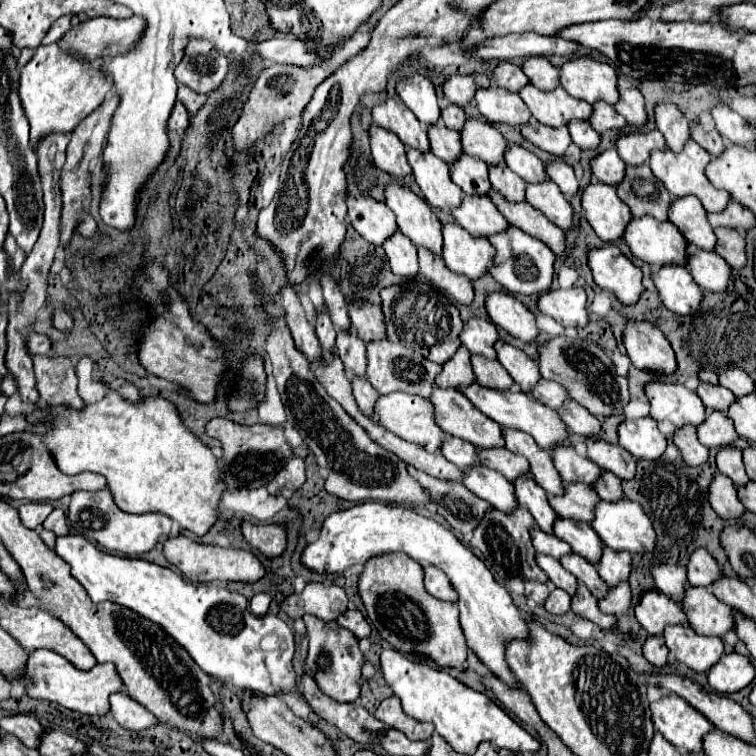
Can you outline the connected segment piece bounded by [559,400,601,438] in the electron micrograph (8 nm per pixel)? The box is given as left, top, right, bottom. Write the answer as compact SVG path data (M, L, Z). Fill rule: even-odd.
M573 400L567 402L567 410L563 410L563 414L559 414L563 418L563 422L567 424L567 428L575 434L581 434L585 438L601 438L601 422L599 418L591 416L583 406L575 404Z

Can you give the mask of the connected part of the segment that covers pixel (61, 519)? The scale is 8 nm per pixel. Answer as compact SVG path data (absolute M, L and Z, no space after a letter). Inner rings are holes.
M55 508L51 514L49 514L49 518L41 524L45 530L51 530L51 532L55 532L55 536L65 536L67 532L69 532L69 528L67 528L67 520L65 520L65 514L63 514L63 510L59 510L59 508Z

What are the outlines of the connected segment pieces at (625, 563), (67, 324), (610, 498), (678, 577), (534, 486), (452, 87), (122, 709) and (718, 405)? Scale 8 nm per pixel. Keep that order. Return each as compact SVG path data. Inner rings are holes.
M605 548L601 562L597 564L597 570L601 578L615 588L621 582L627 582L631 576L631 554L611 554L611 550Z
M57 308L57 310L55 310L55 320L53 320L53 324L55 324L59 330L69 332L69 330L71 330L71 326L73 326L73 320L71 320L71 316L67 314L67 310Z
M605 472L601 474L599 482L593 486L593 490L605 500L605 502L617 502L617 500L623 500L625 494L623 494L623 486L621 486L621 480L611 474L611 472Z
M659 564L651 572L653 572L653 578L655 578L657 590L661 590L665 596L669 596L671 600L681 604L685 584L687 584L687 570L683 566Z
M519 478L519 482L515 482L513 486L515 486L517 502L531 512L537 526L545 534L553 534L553 524L555 524L555 518L559 516L551 508L547 500L547 492L533 478Z
M469 74L469 76L451 76L443 86L443 94L449 104L465 108L479 88L489 88L489 78L485 74Z
M115 692L109 696L109 704L111 710L109 714L115 718L115 722L119 726L123 726L125 730L143 730L149 728L153 724L157 724L155 716L145 710L139 702L135 702L129 694L125 692Z
M701 382L697 388L699 398L703 400L707 410L719 410L719 412L727 412L727 408L735 402L735 396L731 394L731 390L723 388L723 386L711 386L707 382Z

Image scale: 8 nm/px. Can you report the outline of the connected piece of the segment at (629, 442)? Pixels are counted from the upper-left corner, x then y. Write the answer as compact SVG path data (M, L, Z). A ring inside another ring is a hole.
M653 418L625 420L619 424L619 444L637 460L659 460L667 448L667 438L659 432Z

